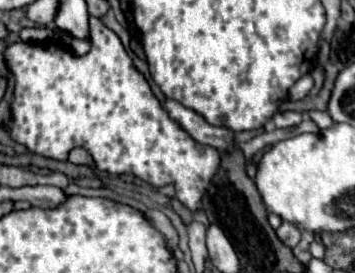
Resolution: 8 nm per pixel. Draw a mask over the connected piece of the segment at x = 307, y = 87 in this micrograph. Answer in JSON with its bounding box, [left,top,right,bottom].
[289,75,313,101]

